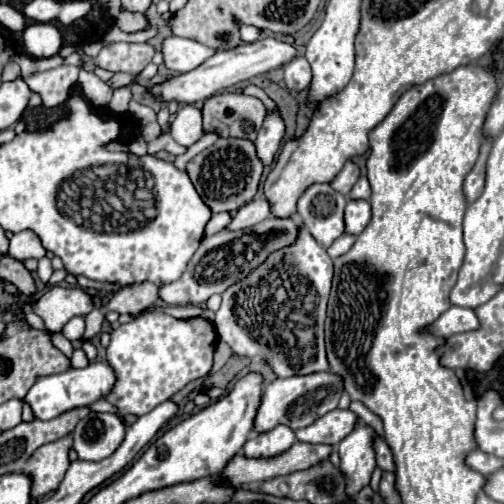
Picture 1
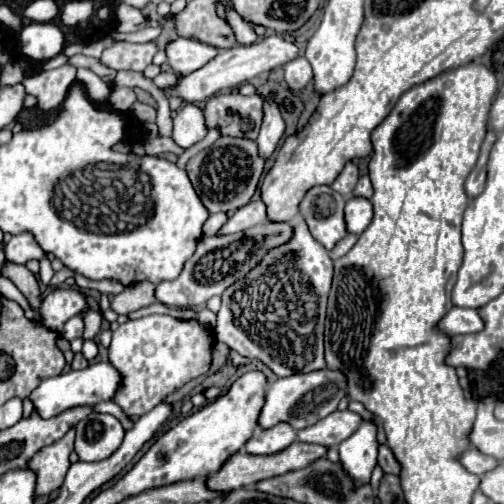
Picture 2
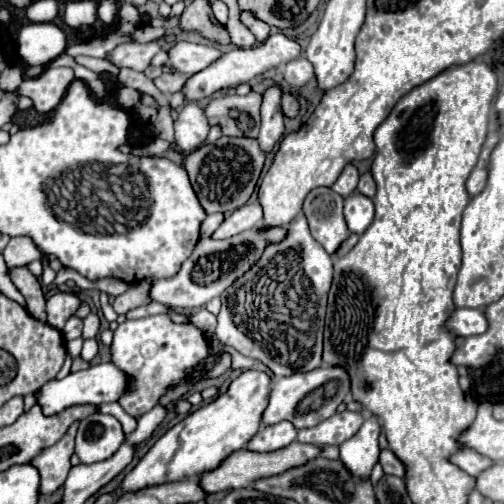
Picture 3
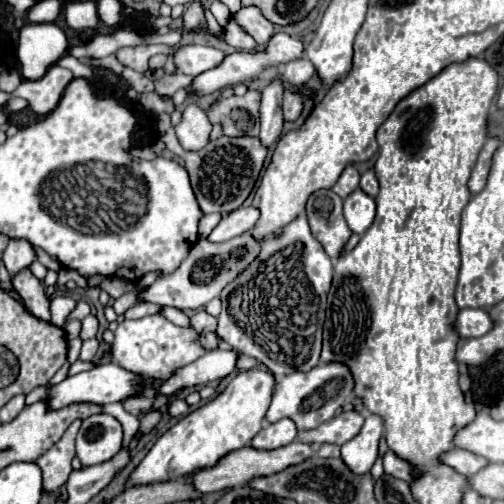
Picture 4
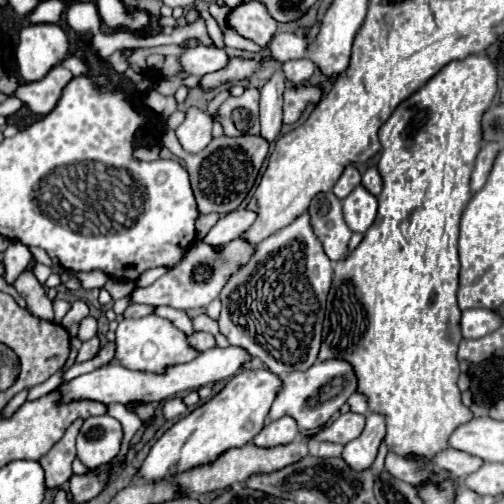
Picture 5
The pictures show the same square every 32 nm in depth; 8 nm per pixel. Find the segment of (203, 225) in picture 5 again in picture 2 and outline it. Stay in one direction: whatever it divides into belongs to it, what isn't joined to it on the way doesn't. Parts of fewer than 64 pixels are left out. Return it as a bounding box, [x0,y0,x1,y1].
[204,212,228,236]

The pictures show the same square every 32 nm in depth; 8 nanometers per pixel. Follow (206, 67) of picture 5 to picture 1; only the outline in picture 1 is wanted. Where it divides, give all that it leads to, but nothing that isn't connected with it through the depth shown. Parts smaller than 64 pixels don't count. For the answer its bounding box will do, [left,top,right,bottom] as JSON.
[160,36,214,74]

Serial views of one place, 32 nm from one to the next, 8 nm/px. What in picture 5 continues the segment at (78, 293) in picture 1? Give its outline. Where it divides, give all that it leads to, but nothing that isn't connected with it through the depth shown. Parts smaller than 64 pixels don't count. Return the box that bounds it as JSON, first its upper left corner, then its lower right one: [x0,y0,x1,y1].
[52,298,72,324]

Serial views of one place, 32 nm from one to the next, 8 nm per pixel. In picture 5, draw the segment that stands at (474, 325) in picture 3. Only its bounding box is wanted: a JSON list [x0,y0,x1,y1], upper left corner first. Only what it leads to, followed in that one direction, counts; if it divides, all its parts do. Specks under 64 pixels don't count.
[460,308,502,338]

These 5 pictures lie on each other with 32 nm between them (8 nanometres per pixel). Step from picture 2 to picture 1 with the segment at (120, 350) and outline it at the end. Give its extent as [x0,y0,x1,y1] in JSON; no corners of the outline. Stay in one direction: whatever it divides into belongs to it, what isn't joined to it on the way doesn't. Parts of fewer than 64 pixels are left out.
[106,312,218,416]

